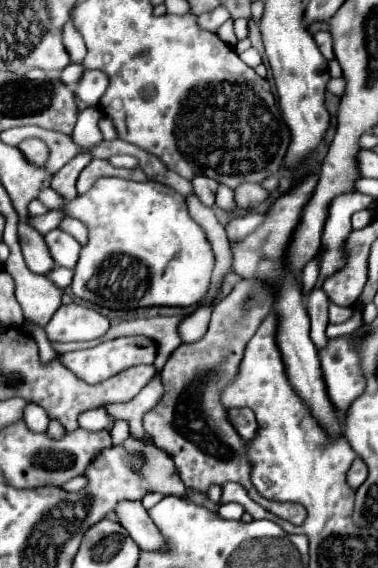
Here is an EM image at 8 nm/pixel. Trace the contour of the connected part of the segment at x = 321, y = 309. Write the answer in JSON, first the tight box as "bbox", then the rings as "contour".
{"bbox":[305,287,329,349],"contour":[[[315,287],[311,291],[311,295],[305,301],[307,305],[307,313],[311,317],[311,339],[315,343],[317,349],[321,349],[327,343],[327,335],[325,335],[325,327],[329,323],[327,319],[327,307],[329,307],[329,297],[321,287]]]}

